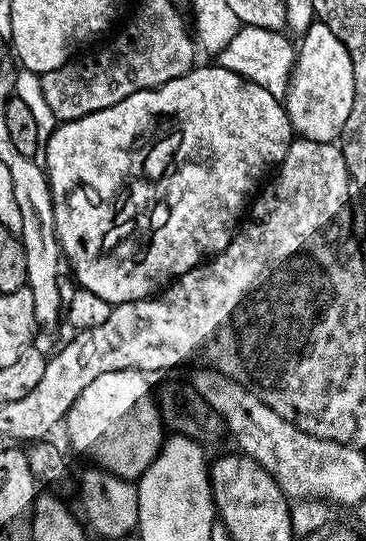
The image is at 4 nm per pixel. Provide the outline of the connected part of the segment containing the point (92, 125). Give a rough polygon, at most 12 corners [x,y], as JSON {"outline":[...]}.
{"outline":[[221,64],[59,123],[78,288],[225,251],[293,130]]}

